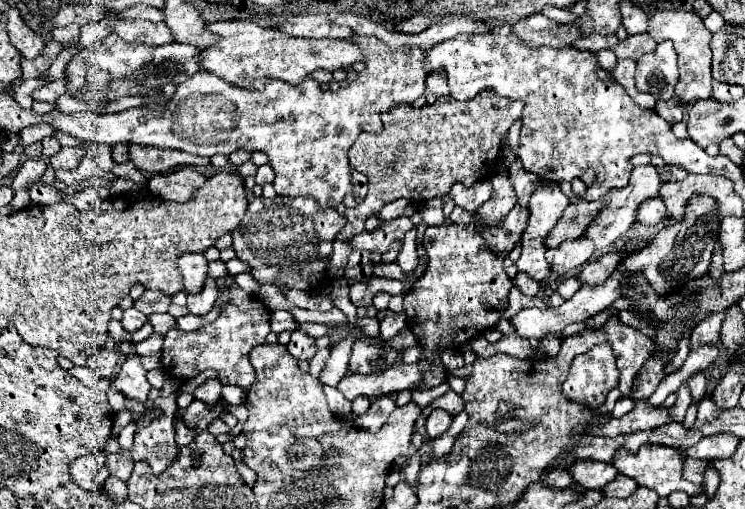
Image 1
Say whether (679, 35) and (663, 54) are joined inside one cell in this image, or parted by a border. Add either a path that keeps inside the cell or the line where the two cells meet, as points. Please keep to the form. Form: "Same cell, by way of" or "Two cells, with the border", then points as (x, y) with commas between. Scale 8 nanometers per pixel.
Two cells, with the border (658, 43), (664, 41), (673, 42), (675, 52), (678, 56), (680, 76), (679, 81), (675, 86), (674, 95)

